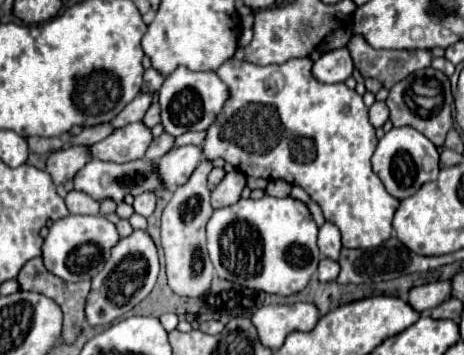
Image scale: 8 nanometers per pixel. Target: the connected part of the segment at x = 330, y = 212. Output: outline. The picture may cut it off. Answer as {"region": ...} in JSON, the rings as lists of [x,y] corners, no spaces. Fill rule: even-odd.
{"region":[[[232,57],[222,63],[216,73],[228,85],[230,99],[226,101],[222,115],[208,127],[202,147],[206,159],[224,159],[244,175],[268,181],[282,179],[302,187],[322,207],[326,221],[340,229],[344,247],[368,249],[384,243],[392,235],[392,217],[400,201],[386,193],[382,181],[372,171],[370,157],[378,143],[376,131],[368,121],[368,107],[354,89],[348,89],[344,83],[326,85],[316,81],[308,57],[288,59],[282,65],[254,65]]]}

